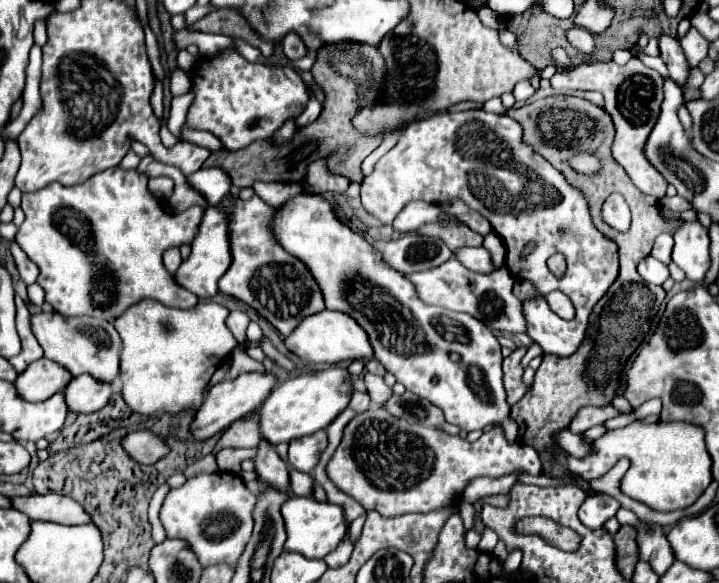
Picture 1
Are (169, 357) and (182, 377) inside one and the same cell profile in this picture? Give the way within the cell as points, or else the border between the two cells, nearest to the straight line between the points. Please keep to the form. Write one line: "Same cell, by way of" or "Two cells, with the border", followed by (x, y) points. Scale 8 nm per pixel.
Same cell, by way of (179, 365)

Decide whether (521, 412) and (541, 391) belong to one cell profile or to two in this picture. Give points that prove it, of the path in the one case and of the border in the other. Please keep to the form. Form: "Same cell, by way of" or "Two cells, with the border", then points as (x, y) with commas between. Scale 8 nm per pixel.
Same cell, by way of (536, 424)

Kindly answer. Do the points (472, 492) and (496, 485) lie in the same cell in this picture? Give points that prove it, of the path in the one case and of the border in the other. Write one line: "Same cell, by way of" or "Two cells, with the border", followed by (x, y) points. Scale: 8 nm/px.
Same cell, by way of (484, 487)

